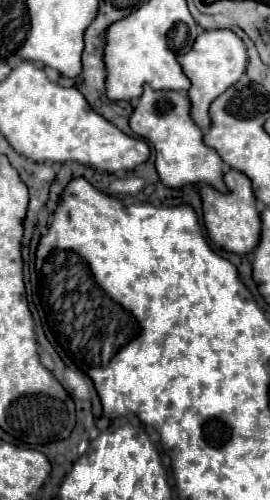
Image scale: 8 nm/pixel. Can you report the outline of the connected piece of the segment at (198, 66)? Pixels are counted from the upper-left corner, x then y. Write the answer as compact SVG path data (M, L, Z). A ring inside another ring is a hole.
M207 30L201 32L199 38L195 40L195 46L179 58L183 72L191 78L191 88L189 88L189 98L191 98L191 118L197 126L207 130L211 126L209 118L209 106L211 102L221 96L229 86L239 82L247 68L247 48L243 40L233 32L233 30Z

